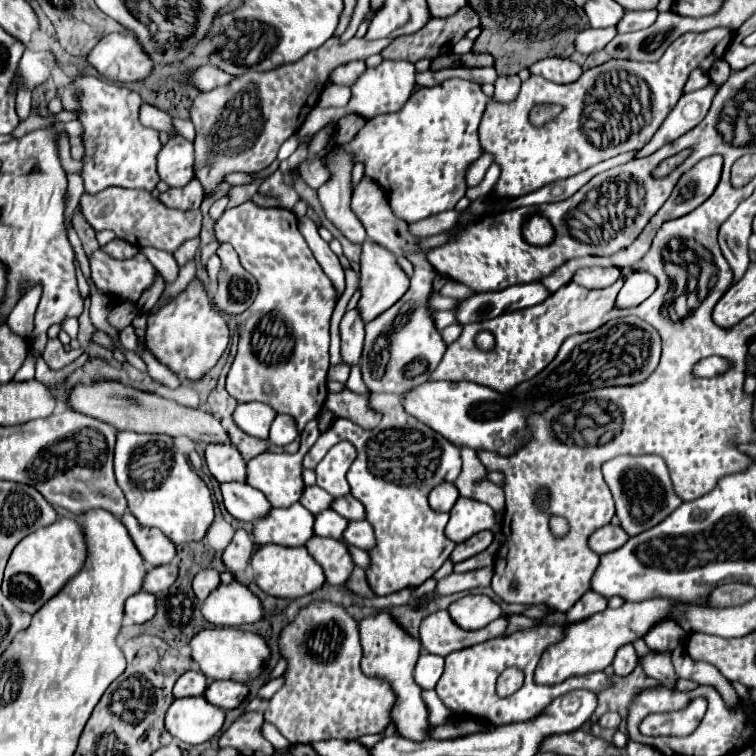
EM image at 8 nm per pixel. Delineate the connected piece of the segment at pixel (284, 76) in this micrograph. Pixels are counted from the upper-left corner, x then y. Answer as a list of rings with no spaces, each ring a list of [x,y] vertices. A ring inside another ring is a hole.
[[[333,36],[331,40],[327,40],[327,44],[309,52],[307,56],[303,56],[301,60],[293,64],[283,64],[269,72],[247,72],[245,76],[235,78],[227,86],[199,94],[191,106],[191,122],[197,128],[195,178],[201,180],[205,194],[211,194],[217,188],[217,184],[223,180],[223,176],[229,172],[249,172],[251,174],[251,172],[259,172],[267,168],[277,158],[281,144],[301,128],[305,116],[315,108],[327,76],[341,64],[347,64],[351,60],[367,60],[371,54],[381,54],[381,50],[389,42],[393,42],[393,38],[383,38],[383,40],[373,40],[373,42],[363,40],[363,38],[361,40],[351,38],[347,44],[339,44],[339,38]]]

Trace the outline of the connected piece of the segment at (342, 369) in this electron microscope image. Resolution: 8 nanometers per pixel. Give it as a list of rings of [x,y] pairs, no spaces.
[[[339,362],[339,364],[335,364],[335,366],[331,366],[329,368],[329,374],[327,374],[327,380],[329,382],[341,382],[341,384],[345,384],[347,382],[347,378],[349,378],[349,364],[343,364],[343,362]]]

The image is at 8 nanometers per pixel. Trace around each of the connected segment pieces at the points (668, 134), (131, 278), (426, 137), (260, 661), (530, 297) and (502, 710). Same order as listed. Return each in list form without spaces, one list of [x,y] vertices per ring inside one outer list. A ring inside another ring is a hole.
[[[701,88],[697,92],[681,96],[677,106],[669,112],[669,116],[665,118],[661,128],[651,138],[651,142],[645,144],[637,156],[649,156],[655,150],[659,150],[663,144],[669,144],[669,142],[677,140],[679,136],[683,136],[685,132],[689,132],[691,128],[695,128],[705,118],[705,114],[711,106],[711,100],[715,98],[715,96],[707,96],[707,94],[709,94],[707,88]]]
[[[97,250],[89,262],[95,286],[119,302],[139,300],[141,292],[153,282],[155,276],[155,268],[141,254],[127,260],[113,260]]]
[[[461,78],[445,80],[433,88],[419,88],[411,94],[401,110],[367,120],[347,148],[357,156],[359,162],[365,162],[365,174],[385,188],[395,214],[407,222],[417,222],[455,208],[455,204],[465,196],[467,168],[485,152],[479,142],[479,124],[489,102],[491,98],[483,94],[479,84]]]
[[[207,628],[201,630],[191,640],[193,660],[199,664],[201,672],[209,680],[233,680],[233,682],[251,682],[255,680],[263,670],[265,662],[271,658],[271,648],[265,638],[261,638],[255,632],[245,632],[237,628]]]
[[[517,284],[499,292],[473,294],[457,306],[457,322],[467,324],[477,320],[489,320],[503,312],[535,306],[549,296],[551,292],[543,284]]]
[[[533,626],[529,630],[523,630],[523,632],[517,632],[511,636],[501,636],[501,638],[487,640],[483,644],[463,648],[461,652],[451,652],[445,658],[445,672],[439,678],[435,692],[441,698],[441,702],[447,708],[455,710],[459,716],[465,714],[465,716],[473,716],[473,718],[491,722],[495,726],[503,726],[503,724],[513,724],[513,722],[525,722],[525,720],[539,716],[555,698],[563,696],[567,692],[591,690],[591,692],[599,694],[613,686],[611,678],[605,672],[573,676],[573,678],[565,680],[563,684],[555,684],[555,686],[535,684],[533,670],[541,658],[541,652],[545,650],[545,646],[557,642],[559,638],[561,638],[561,626]],[[509,666],[517,666],[519,670],[523,670],[525,682],[515,694],[501,698],[495,692],[495,682],[497,682],[499,674]]]

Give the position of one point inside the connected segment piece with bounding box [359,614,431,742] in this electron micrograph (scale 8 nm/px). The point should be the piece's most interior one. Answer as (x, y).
(389, 653)

